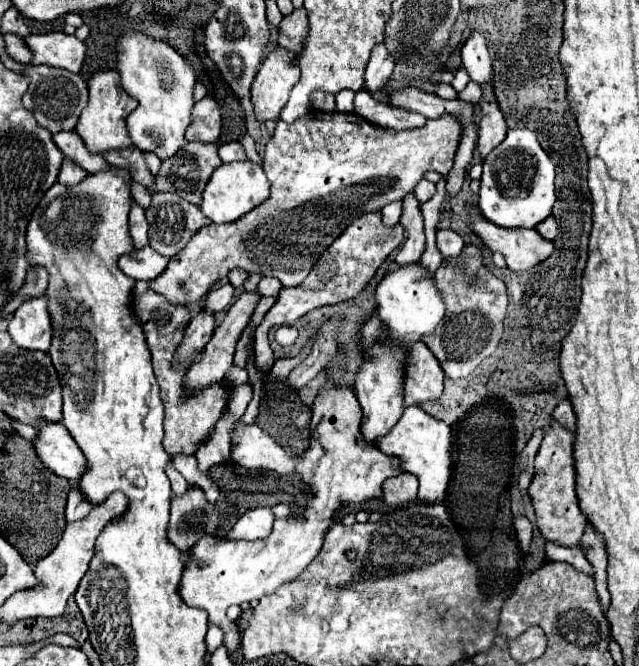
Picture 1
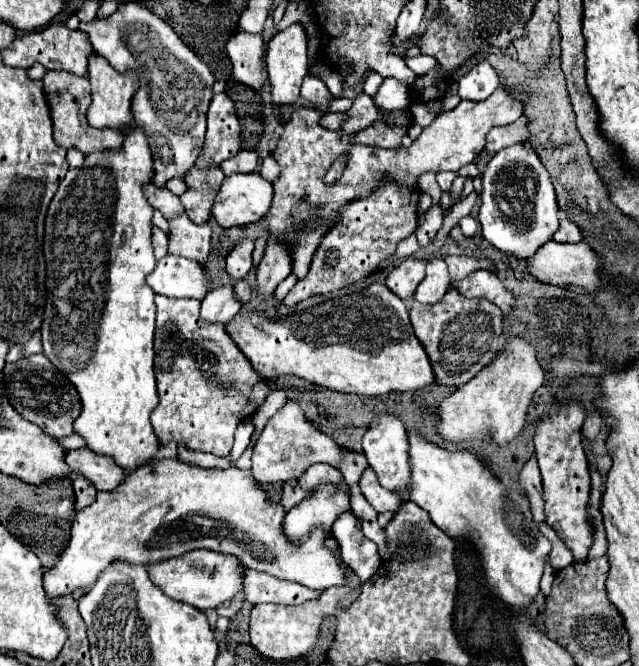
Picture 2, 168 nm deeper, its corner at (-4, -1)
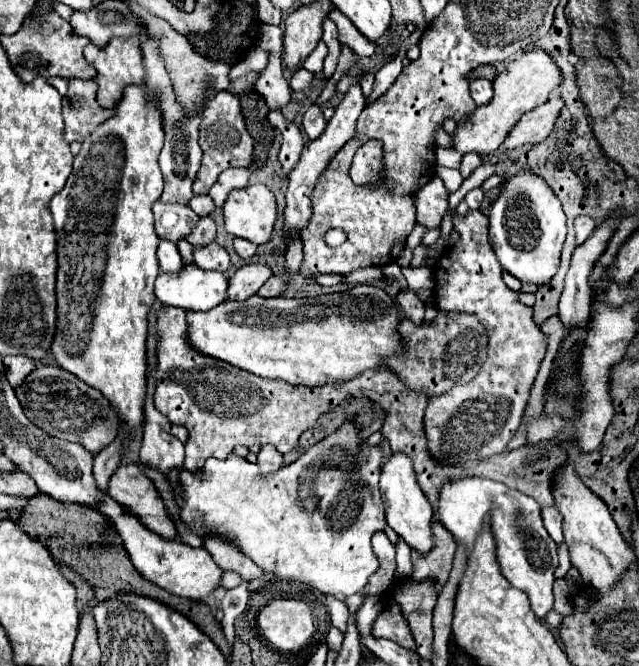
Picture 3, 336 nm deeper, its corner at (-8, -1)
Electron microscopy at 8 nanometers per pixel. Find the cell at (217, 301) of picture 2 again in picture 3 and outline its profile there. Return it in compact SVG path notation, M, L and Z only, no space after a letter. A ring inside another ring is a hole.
M248 263L240 267L230 285L226 289L226 301L246 301L248 297L256 295L256 291L272 277L272 271L262 263Z

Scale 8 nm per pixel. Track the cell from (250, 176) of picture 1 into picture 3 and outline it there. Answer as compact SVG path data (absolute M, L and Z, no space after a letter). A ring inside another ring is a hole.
M266 185L234 189L224 207L224 229L234 235L262 245L270 239L276 221L276 199Z

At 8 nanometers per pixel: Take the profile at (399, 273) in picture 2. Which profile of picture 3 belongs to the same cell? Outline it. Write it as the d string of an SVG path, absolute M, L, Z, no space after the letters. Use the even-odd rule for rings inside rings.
M410 287L400 289L398 291L398 303L400 303L404 315L408 319L412 319L414 323L420 323L424 319L426 307L424 307L424 303L420 301L420 297L418 297L418 293L414 289L410 289Z

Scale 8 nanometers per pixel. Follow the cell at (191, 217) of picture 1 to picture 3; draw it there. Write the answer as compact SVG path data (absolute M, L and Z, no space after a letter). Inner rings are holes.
M216 241L210 245L196 245L194 247L194 263L202 269L214 269L214 271L226 271L230 265L230 255L224 247L220 247Z

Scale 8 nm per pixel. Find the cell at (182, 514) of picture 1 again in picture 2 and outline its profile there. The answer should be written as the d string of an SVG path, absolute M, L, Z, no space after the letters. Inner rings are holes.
M180 457L154 461L146 467L138 467L138 471L132 471L116 491L98 493L92 505L76 513L70 545L62 553L58 565L46 571L44 589L48 599L62 597L78 587L94 585L98 575L102 575L110 563L158 563L162 559L184 555L192 549L210 549L224 555L234 555L248 569L264 571L278 579L296 581L318 591L346 583L348 571L352 569L338 561L338 555L324 543L326 539L334 537L332 529L314 529L310 531L308 541L290 543L282 531L284 515L286 509L280 503L268 499L266 491L254 481L250 469L238 469L236 465L230 465L228 469L204 469L190 465Z

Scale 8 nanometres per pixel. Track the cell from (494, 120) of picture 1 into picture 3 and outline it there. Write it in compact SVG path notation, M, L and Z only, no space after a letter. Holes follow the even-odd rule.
M552 95L544 105L528 111L522 119L512 127L512 131L504 139L506 149L518 149L522 145L534 145L546 139L552 131L552 125L562 109L564 101L558 95Z

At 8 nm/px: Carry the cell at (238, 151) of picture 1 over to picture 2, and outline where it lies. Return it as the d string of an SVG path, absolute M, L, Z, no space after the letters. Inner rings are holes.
M240 151L238 155L222 161L220 165L226 177L232 173L254 173L256 167L258 167L258 155L254 151Z

